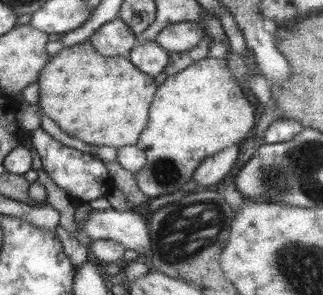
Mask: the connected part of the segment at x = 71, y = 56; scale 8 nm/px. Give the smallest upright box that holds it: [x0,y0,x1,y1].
[38,41,158,148]

